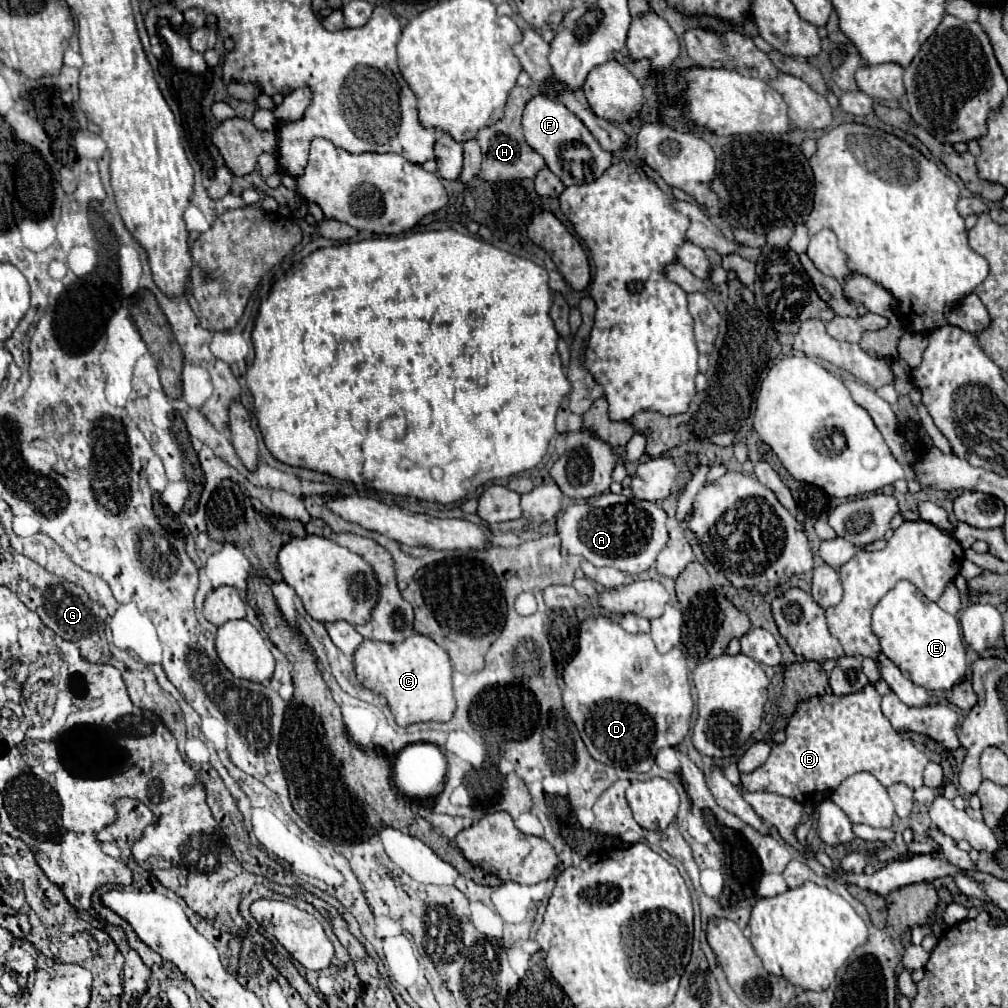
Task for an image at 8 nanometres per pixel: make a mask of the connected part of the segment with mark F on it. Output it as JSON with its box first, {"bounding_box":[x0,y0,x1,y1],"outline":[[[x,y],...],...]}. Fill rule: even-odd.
{"bounding_box":[522,93,612,185],"outline":[[[536,93],[534,97],[530,97],[530,101],[524,107],[522,127],[526,143],[544,157],[550,171],[556,177],[560,177],[564,185],[580,185],[598,179],[612,165],[612,153],[600,149],[592,133],[584,129],[584,123],[572,111],[568,111],[560,101],[548,95]],[[578,145],[582,147],[578,149]]]}

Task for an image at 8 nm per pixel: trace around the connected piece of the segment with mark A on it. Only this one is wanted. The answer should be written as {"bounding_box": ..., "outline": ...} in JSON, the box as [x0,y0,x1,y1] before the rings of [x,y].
{"bounding_box":[558,491,668,573],"outline":[[[610,491],[600,497],[572,503],[558,517],[558,535],[562,537],[562,553],[574,553],[596,567],[614,567],[624,573],[644,573],[654,567],[658,553],[668,543],[666,511],[658,503],[636,497],[614,495]]]}

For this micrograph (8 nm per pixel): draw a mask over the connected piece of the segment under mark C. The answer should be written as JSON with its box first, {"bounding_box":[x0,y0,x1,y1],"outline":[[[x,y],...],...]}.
{"bounding_box":[354,633,454,727],"outline":[[[414,633],[400,645],[362,641],[354,653],[354,671],[366,689],[386,697],[396,723],[402,727],[420,721],[448,721],[454,715],[452,663],[448,653],[426,635]]]}

